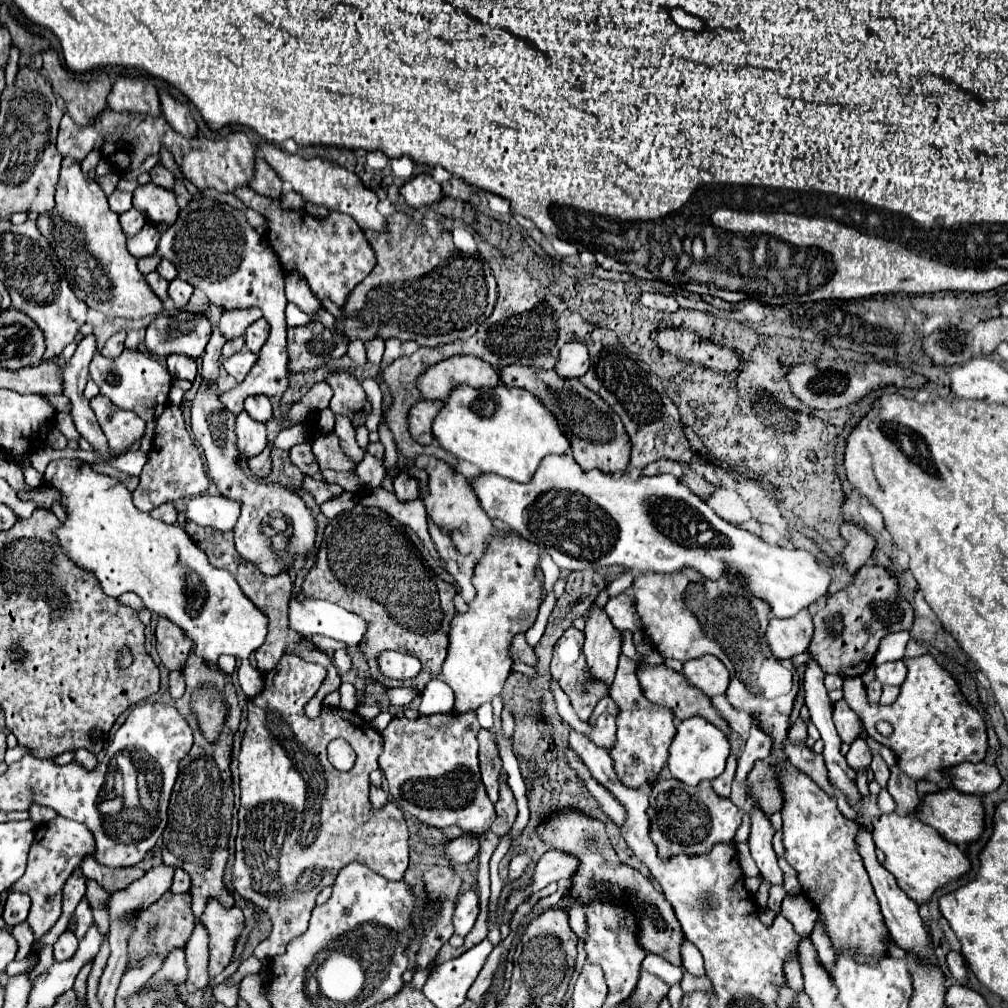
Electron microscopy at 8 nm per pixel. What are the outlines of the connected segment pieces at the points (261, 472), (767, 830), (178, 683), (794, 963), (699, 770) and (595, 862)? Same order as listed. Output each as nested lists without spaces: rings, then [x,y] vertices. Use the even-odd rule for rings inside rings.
[[[268,449],[260,453],[260,457],[254,463],[248,463],[252,471],[256,471],[258,477],[266,477],[270,473],[270,459],[268,459]]]
[[[752,809],[750,817],[752,817],[752,829],[750,829],[748,845],[750,845],[752,859],[756,861],[760,875],[766,881],[770,881],[772,885],[782,885],[782,869],[778,867],[776,853],[772,849],[774,829],[762,811]]]
[[[180,671],[170,673],[170,695],[172,695],[172,699],[180,699],[184,695],[184,689],[186,689],[184,675]]]
[[[794,957],[794,959],[786,965],[786,983],[788,983],[794,991],[804,991],[804,983],[802,983],[802,973],[800,973],[798,957]]]
[[[690,717],[686,721],[680,721],[678,725],[678,733],[670,745],[668,769],[678,781],[686,785],[698,785],[704,779],[710,781],[716,779],[724,771],[728,753],[730,753],[730,743],[716,725],[712,725],[702,717]]]
[[[568,807],[566,811],[562,811],[562,815],[554,815],[554,819],[546,819],[546,823],[538,827],[538,837],[550,849],[558,849],[578,859],[578,869],[570,877],[570,889],[566,899],[574,899],[576,903],[592,903],[594,899],[618,901],[618,899],[634,897],[634,915],[638,915],[638,945],[648,953],[656,953],[668,959],[672,965],[682,965],[680,943],[684,935],[674,915],[674,909],[670,907],[662,891],[658,891],[648,877],[622,865],[606,835],[602,821],[586,817],[586,813]]]

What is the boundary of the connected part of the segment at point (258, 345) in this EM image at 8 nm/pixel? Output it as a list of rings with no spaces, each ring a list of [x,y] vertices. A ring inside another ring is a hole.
[[[258,319],[256,323],[252,323],[248,329],[246,329],[246,347],[252,351],[252,353],[258,353],[262,349],[262,345],[266,343],[268,339],[268,331],[270,331],[270,325],[266,319]]]

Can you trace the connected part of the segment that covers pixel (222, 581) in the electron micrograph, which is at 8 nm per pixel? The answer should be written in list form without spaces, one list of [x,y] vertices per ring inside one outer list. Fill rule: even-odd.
[[[74,459],[50,461],[44,471],[44,481],[58,489],[64,497],[64,507],[68,511],[68,521],[56,531],[58,543],[70,555],[70,559],[86,571],[92,571],[108,597],[118,597],[126,591],[134,591],[152,613],[158,613],[172,623],[176,623],[186,637],[194,641],[194,653],[206,663],[216,665],[220,655],[234,655],[243,661],[243,672],[238,672],[239,685],[247,698],[260,694],[264,686],[263,674],[249,663],[249,656],[256,651],[266,637],[266,617],[256,605],[242,593],[236,579],[230,573],[216,569],[208,563],[208,557],[198,549],[198,545],[186,535],[180,525],[166,525],[142,513],[132,503],[132,493],[114,477],[98,475],[88,463]]]

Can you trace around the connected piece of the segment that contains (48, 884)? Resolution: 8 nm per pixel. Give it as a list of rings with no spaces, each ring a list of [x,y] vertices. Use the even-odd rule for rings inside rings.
[[[56,817],[48,823],[38,825],[36,835],[34,835],[34,843],[30,847],[28,853],[28,865],[26,871],[22,875],[22,879],[18,879],[10,889],[6,889],[6,895],[12,891],[18,893],[26,893],[32,899],[32,907],[30,907],[30,915],[28,915],[28,925],[34,931],[34,945],[28,957],[34,957],[40,953],[42,947],[42,935],[48,933],[54,923],[58,921],[60,913],[62,913],[62,885],[68,879],[68,875],[72,873],[74,867],[80,865],[84,855],[92,855],[94,853],[94,837],[92,833],[86,829],[86,825],[78,823],[78,821],[68,821],[64,817]]]

